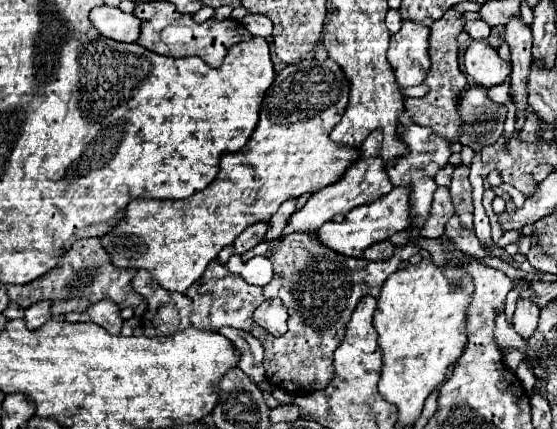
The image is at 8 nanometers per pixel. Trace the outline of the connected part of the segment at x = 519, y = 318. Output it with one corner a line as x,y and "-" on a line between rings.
527,284
525,290
521,292
521,298
517,300
517,308
513,314
513,328
519,336
523,336
527,340
533,336
537,322
539,322
539,306
535,306
531,302
531,292
529,292
529,284

